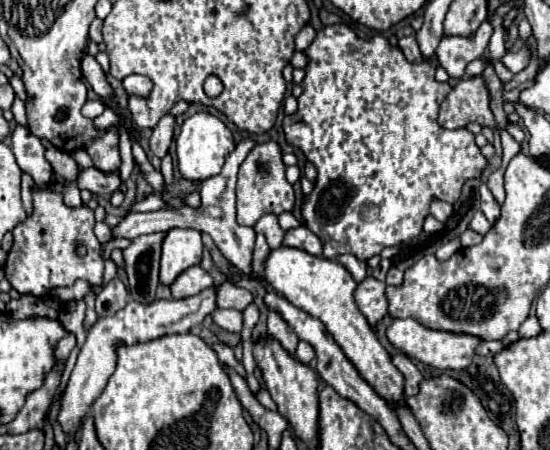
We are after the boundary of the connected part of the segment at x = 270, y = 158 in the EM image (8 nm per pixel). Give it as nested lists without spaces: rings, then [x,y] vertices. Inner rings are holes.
[[[273,140],[265,144],[257,144],[239,168],[237,222],[241,226],[255,226],[255,222],[263,214],[279,216],[281,212],[291,212],[293,208],[295,208],[295,192],[293,192],[293,186],[285,180],[285,164],[283,164],[283,154],[279,144]],[[265,164],[269,168],[263,168]]]

